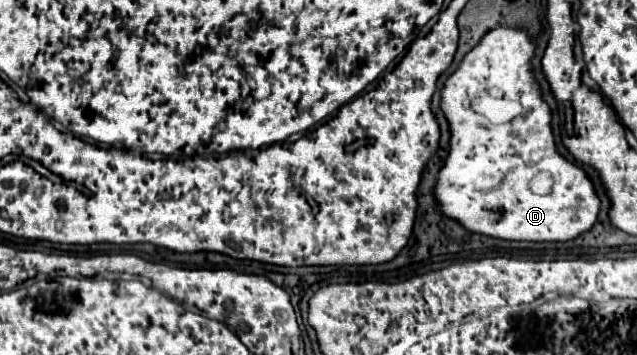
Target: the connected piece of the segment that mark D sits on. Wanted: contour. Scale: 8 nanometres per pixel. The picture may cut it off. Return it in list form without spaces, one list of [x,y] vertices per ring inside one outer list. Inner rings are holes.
[[[498,27],[488,31],[482,41],[464,57],[460,67],[446,79],[442,91],[442,109],[450,123],[452,139],[448,159],[438,173],[434,195],[440,203],[440,211],[460,221],[468,231],[516,241],[568,241],[594,225],[600,199],[584,169],[556,153],[550,129],[550,107],[544,103],[530,69],[532,55],[534,43],[524,31]],[[480,91],[486,91],[495,98],[518,101],[522,105],[522,113],[504,125],[490,123],[484,115],[472,109],[472,101]],[[534,175],[542,177],[542,185],[553,185],[552,191],[546,195],[532,193],[530,181]]]

